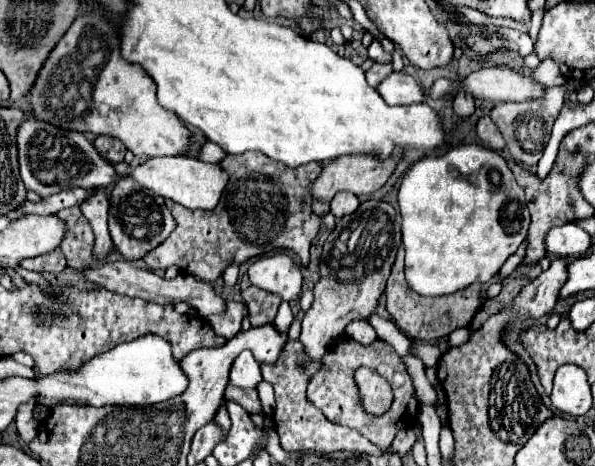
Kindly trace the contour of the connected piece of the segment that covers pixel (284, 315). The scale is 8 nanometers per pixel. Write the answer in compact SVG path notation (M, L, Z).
M281 302L279 312L277 312L277 316L275 316L273 324L277 324L277 328L281 328L281 332L287 332L287 328L291 326L291 322L293 322L291 306L289 306L289 302Z

